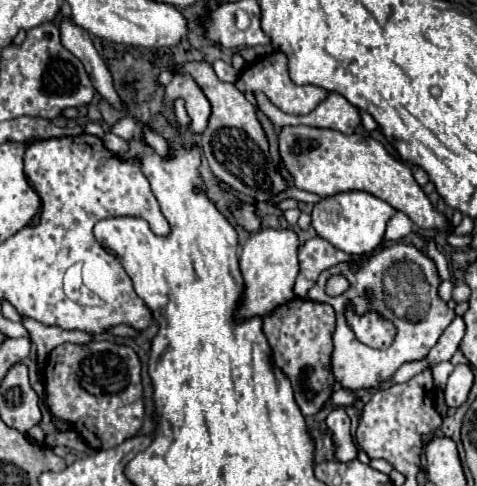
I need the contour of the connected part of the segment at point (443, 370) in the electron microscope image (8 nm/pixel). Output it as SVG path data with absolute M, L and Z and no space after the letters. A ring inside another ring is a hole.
M440 362L440 364L436 364L436 366L432 368L432 372L434 372L434 384L436 384L440 390L444 390L444 384L446 384L452 368L454 368L452 362Z

